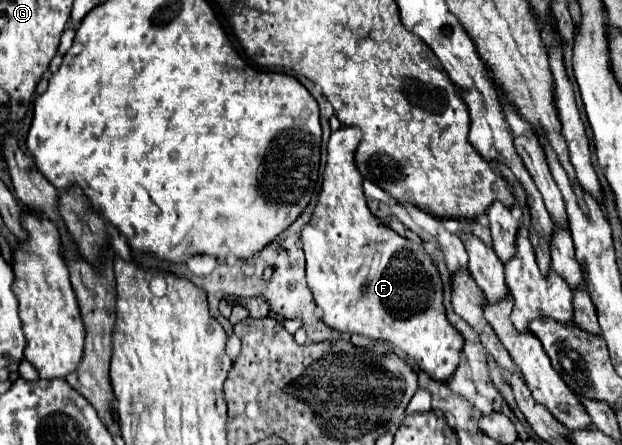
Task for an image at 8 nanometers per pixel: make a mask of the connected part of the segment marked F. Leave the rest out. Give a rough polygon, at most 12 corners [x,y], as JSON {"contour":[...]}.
{"contour":[[357,128],[301,232],[329,328],[447,382],[463,336],[421,244],[369,212]]}

